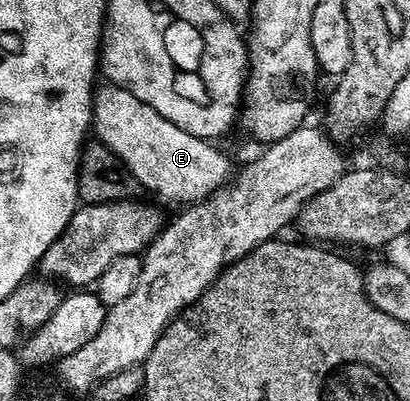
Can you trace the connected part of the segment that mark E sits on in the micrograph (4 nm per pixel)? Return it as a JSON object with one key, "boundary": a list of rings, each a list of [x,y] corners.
{"boundary":[[[104,84],[95,90],[93,133],[109,151],[123,160],[123,165],[139,180],[140,186],[167,201],[194,203],[204,201],[228,184],[232,176],[231,161],[206,137],[189,135],[165,119],[149,103],[141,103],[137,95]]]}

